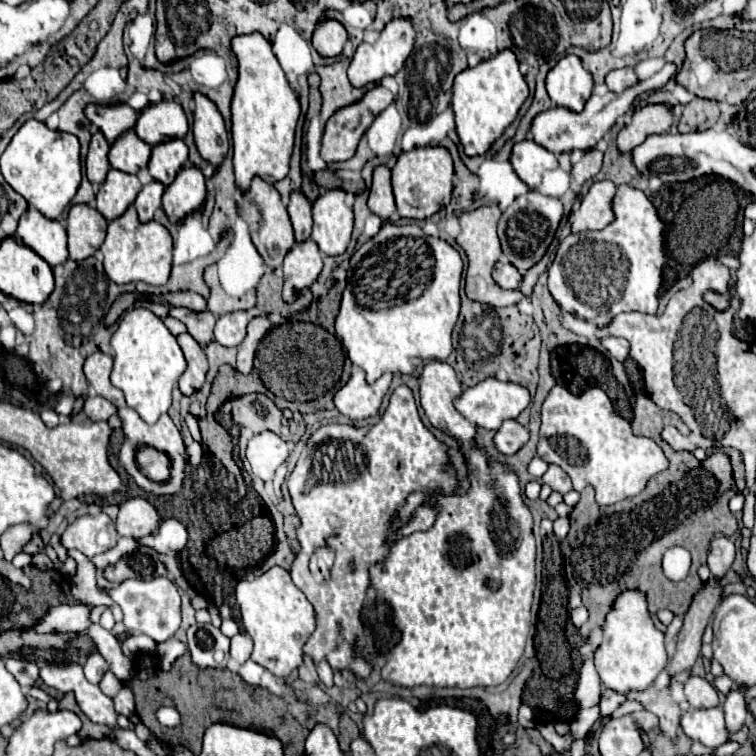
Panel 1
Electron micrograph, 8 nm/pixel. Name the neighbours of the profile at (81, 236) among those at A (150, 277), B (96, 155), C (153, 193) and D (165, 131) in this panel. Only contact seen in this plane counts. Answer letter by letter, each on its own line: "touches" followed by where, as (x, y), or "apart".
A: touches (104, 237)
B: apart
C: apart
D: apart

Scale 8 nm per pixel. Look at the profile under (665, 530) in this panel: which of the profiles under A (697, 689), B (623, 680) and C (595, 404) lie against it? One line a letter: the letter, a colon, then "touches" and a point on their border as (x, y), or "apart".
A: apart
B: touches (624, 589)
C: touches (647, 482)

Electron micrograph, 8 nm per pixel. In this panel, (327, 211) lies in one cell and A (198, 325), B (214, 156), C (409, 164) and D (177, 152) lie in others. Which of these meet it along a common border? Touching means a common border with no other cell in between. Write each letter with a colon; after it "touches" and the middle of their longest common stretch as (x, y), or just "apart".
A: apart
B: apart
C: apart
D: apart

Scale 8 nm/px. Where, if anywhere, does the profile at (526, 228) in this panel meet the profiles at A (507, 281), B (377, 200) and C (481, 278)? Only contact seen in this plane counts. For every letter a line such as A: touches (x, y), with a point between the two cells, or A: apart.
A: touches (513, 265)
B: apart
C: touches (498, 235)

